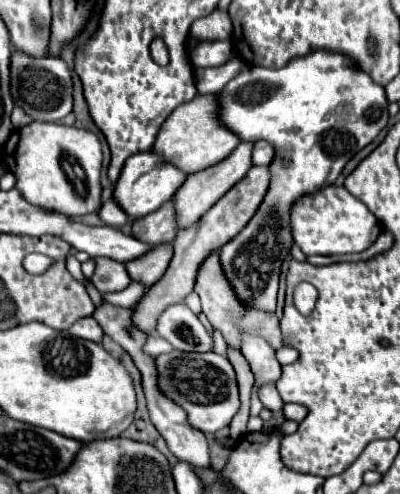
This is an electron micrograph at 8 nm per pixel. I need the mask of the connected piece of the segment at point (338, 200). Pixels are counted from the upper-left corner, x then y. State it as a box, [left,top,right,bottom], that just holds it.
[293,185,383,256]

